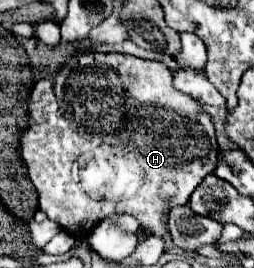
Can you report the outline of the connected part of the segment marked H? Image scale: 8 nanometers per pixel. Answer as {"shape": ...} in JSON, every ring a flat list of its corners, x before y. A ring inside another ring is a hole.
{"shape":[[80,53,78,57,72,57,60,75,56,77,48,77,48,79,40,79,36,81,30,99,28,99,28,129,20,135,20,149,22,149,22,157,28,165,28,173,30,179,40,195,40,209,48,215,48,219,60,223,64,229,68,229,74,235,84,237,88,231,92,231,92,227,106,219,112,213,130,213,134,215,142,227,148,227,156,237,162,237,166,245,172,243,170,235,168,235,168,225,164,221,164,217,168,215,170,207,176,205,186,205,192,191,202,183,202,179,210,173,214,173,216,163,218,163,218,143,216,143,216,135,214,135,214,125,212,125,212,117,208,115,208,111,204,111,200,107,198,101,194,101,192,97,180,93,178,89,174,89,172,85,172,73,170,69,160,63,160,61,146,61,146,59,138,59,134,55,120,55,120,53],[164,181,174,181,178,191,172,199,164,201,158,197,158,189]]}

